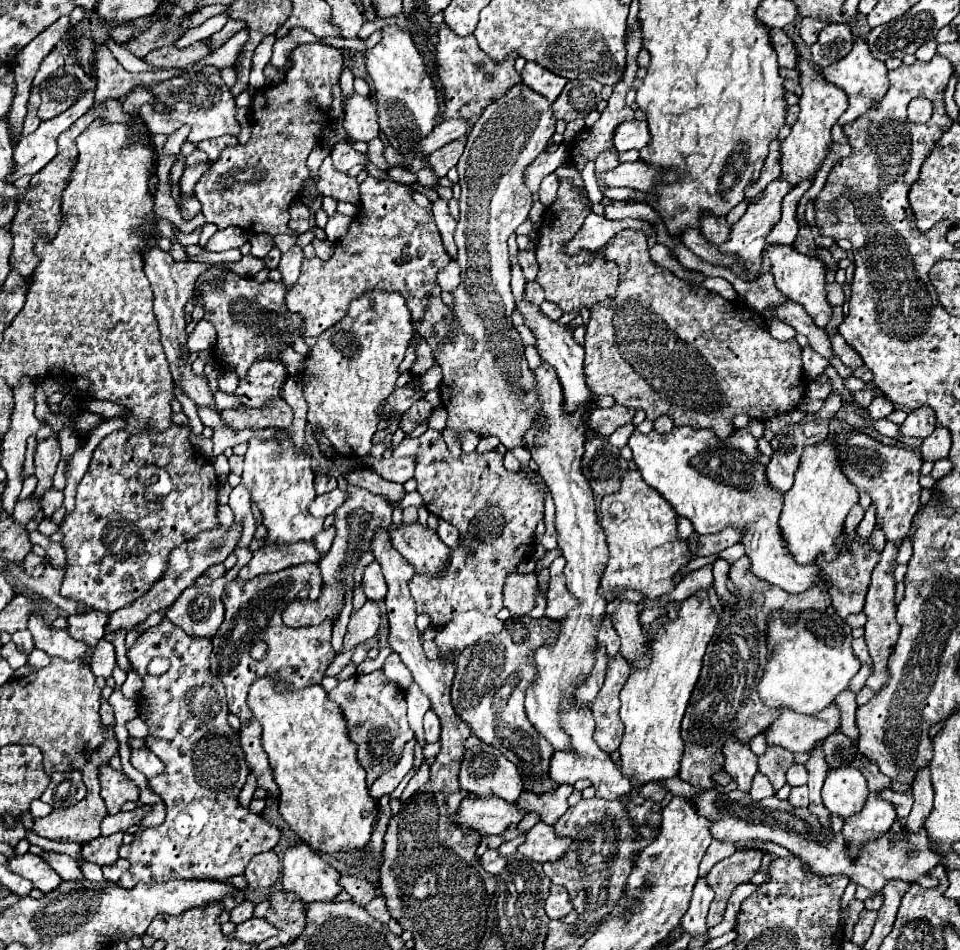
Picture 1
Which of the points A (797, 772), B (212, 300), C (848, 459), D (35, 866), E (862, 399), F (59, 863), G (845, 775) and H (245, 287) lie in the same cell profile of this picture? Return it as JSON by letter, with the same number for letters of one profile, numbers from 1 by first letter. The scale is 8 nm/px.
{"A":1,"B":2,"C":3,"D":4,"E":5,"F":6,"G":7,"H":2}

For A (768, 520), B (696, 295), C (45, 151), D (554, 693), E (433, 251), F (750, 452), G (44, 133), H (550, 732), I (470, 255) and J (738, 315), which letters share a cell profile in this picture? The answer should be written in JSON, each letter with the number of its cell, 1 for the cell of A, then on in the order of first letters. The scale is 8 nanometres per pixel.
{"A":1,"B":2,"C":3,"D":4,"E":5,"F":1,"G":3,"H":4,"I":6,"J":2}

